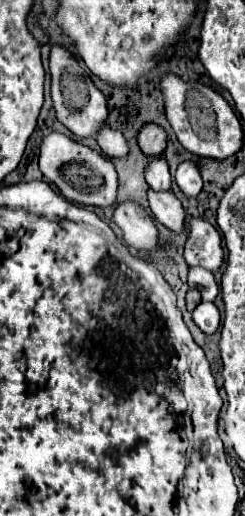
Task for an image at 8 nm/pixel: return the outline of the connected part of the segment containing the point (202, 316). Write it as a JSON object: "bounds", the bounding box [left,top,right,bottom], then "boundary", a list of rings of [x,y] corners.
{"bounds":[193,303,219,335],"boundary":[[[199,303],[193,309],[193,321],[205,335],[213,335],[219,327],[219,311],[213,303]]]}

